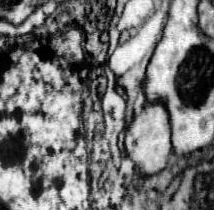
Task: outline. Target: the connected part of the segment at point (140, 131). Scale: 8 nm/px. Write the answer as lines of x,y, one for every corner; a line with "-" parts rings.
147,103
125,137
125,153
143,177
161,173
171,155
171,125
161,103

